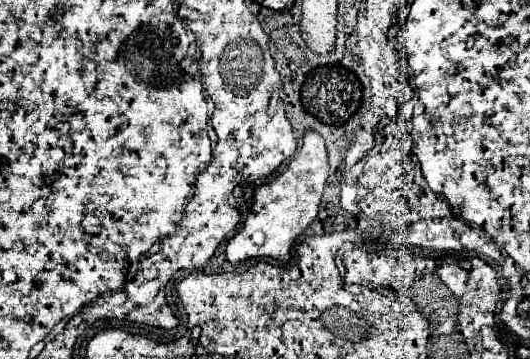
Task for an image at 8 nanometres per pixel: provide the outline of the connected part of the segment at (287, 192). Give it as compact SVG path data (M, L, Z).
M305 130L303 146L293 156L287 170L281 176L277 176L273 182L263 184L261 190L255 190L253 206L247 214L245 226L227 244L227 260L231 264L239 264L245 262L247 258L269 256L277 262L287 262L297 236L301 236L305 228L317 218L327 176L329 176L329 166L327 166L325 140L319 132Z

